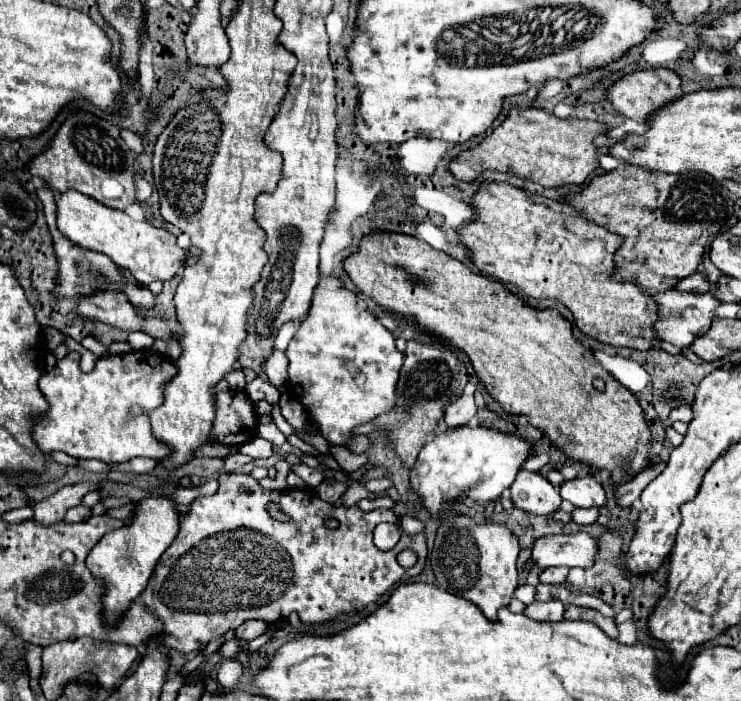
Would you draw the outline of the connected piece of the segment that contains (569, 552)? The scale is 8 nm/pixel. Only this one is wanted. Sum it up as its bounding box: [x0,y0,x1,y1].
[532,532,598,568]

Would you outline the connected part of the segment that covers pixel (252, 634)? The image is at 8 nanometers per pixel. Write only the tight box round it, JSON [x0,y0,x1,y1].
[236,620,266,642]

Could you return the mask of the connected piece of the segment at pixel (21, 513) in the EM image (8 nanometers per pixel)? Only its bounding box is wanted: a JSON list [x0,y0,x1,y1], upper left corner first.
[1,507,34,523]

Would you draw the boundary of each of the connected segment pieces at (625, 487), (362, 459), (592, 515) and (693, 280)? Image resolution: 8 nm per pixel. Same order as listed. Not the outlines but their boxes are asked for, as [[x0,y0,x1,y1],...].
[[616,462,664,508],[330,444,366,472],[571,508,599,525],[676,272,710,294]]

